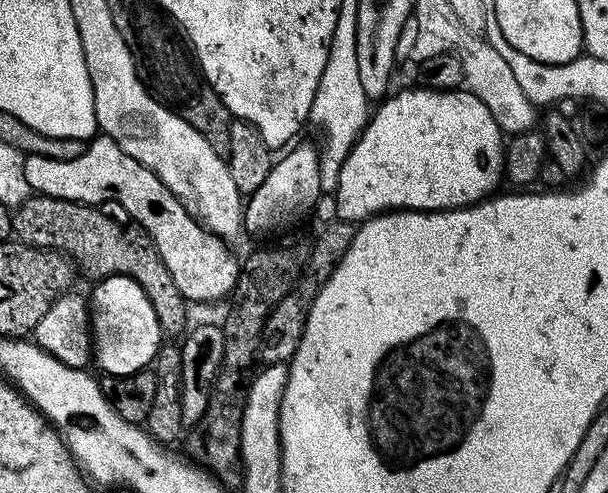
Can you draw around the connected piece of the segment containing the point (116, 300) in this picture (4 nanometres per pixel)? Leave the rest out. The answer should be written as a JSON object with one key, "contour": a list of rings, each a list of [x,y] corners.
{"contour":[[[115,274],[97,281],[90,294],[90,329],[94,343],[94,362],[100,365],[105,375],[123,376],[138,374],[141,370],[151,367],[162,345],[162,331],[158,324],[158,316],[154,312],[154,304],[142,292],[142,288],[131,276]]]}

